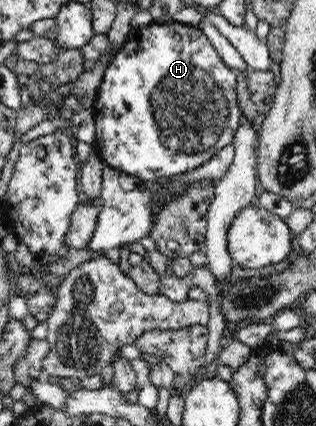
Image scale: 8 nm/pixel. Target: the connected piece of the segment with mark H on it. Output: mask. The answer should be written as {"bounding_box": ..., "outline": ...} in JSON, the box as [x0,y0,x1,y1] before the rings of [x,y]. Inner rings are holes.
{"bounding_box":[91,21,240,182],"outline":[[[170,21],[162,25],[150,23],[148,26],[138,27],[132,38],[124,42],[124,45],[115,53],[115,57],[107,64],[91,112],[94,115],[94,126],[96,126],[93,149],[104,164],[119,172],[136,176],[142,182],[185,174],[200,167],[214,157],[220,149],[232,143],[234,132],[238,129],[238,119],[240,119],[240,108],[236,100],[236,72],[226,67],[200,27],[178,21]]]}

